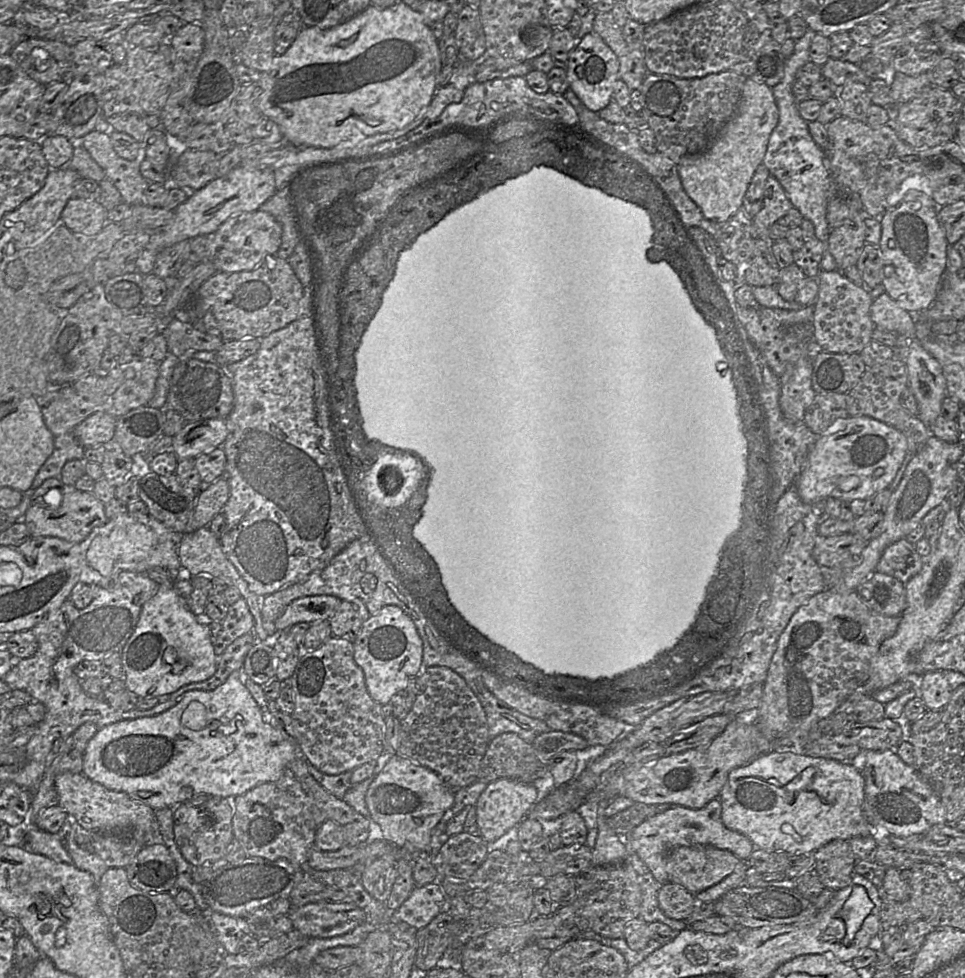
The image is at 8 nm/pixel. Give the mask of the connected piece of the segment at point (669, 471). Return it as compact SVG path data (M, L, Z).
M536 167L536 168L533 168L533 169L532 169L532 170L531 170L531 171L530 171L530 172L528 172L528 173L526 173L526 174L523 174L523 175L520 175L520 176L518 176L518 177L516 177L516 178L513 178L513 179L510 179L510 180L508 180L508 181L506 181L506 182L505 182L505 183L504 183L504 184L502 184L502 185L500 185L500 186L498 186L498 187L496 187L496 188L494 188L494 189L492 189L492 190L490 190L490 191L489 191L489 192L487 192L487 193L485 193L485 194L483 194L483 195L482 195L482 196L480 196L480 197L479 197L479 198L477 198L477 199L476 199L476 200L474 200L474 201L472 201L472 202L470 202L470 203L468 203L468 204L466 204L466 205L464 205L464 206L462 206L462 207L460 207L460 208L458 208L458 209L456 209L456 210L455 210L455 211L453 211L453 212L451 212L451 213L450 213L450 214L449 214L449 215L447 215L447 216L446 216L446 217L445 217L445 218L444 218L444 219L443 219L443 220L441 220L441 221L440 221L440 222L439 222L439 223L438 223L438 224L437 224L437 225L436 225L436 226L434 226L434 227L433 227L433 228L431 228L431 229L430 229L430 230L428 230L428 231L427 231L427 232L425 232L425 233L423 233L423 234L422 234L422 235L420 235L420 236L419 236L419 237L418 237L418 239L417 239L417 240L416 240L416 242L415 242L415 243L414 243L414 245L413 245L413 246L412 246L412 247L411 247L411 248L410 248L410 249L409 249L409 250L406 250L406 251L404 251L404 252L403 252L403 253L402 253L402 254L401 254L401 255L400 255L400 258L399 258L399 260L398 260L398 263L397 263L397 267L396 267L396 273L395 273L395 275L394 275L394 278L393 278L393 280L392 280L392 281L391 281L391 283L390 283L390 284L389 284L389 286L388 286L388 288L387 288L387 289L386 289L386 291L385 291L385 293L384 293L384 296L383 296L383 301L382 301L382 305L381 305L381 307L380 307L380 309L379 309L379 310L378 310L378 312L377 312L377 314L376 314L376 316L375 316L375 317L374 317L374 319L373 319L373 320L372 320L372 321L371 321L371 323L370 323L370 324L369 324L369 326L368 326L368 328L367 328L367 330L366 330L366 331L365 331L365 333L364 333L364 335L363 335L363 337L362 337L362 341L361 341L361 345L360 345L360 346L359 346L359 348L358 348L358 350L357 350L357 352L356 352L356 365L357 365L357 372L356 372L356 377L355 377L355 384L356 384L356 388L357 388L357 391L358 391L358 401L359 401L359 406L360 406L360 412L361 412L361 415L362 415L362 417L363 417L363 429L364 429L364 431L365 431L365 432L366 432L366 435L368 435L368 436L369 436L369 437L371 437L371 438L373 438L373 439L377 439L377 440L379 440L379 441L381 441L381 442L383 442L383 443L385 443L385 444L388 444L388 445L390 445L390 446L395 446L395 447L397 447L397 448L401 448L401 449L404 449L404 450L412 450L412 451L414 451L414 452L417 452L417 453L418 453L418 454L419 454L419 455L420 455L420 456L421 456L421 457L424 457L424 458L425 458L425 459L426 459L426 460L427 460L427 461L428 461L428 463L429 463L429 464L430 464L430 465L431 465L431 467L432 467L432 470L433 470L433 475L432 475L432 479L431 479L431 482L430 482L430 485L429 485L429 489L428 489L428 496L427 496L427 500L426 500L426 502L425 502L425 504L424 504L424 507L423 507L423 515L422 515L422 518L421 518L421 519L420 519L420 521L419 521L419 522L418 522L418 523L417 523L417 524L416 524L416 526L415 526L415 527L414 527L414 530L413 530L413 535L414 535L414 537L415 537L415 538L416 538L416 539L417 539L417 540L418 540L418 541L419 541L419 542L420 542L420 543L421 543L421 544L422 544L422 545L423 545L423 546L424 546L424 547L425 547L425 549L426 549L426 550L427 550L427 551L428 551L428 552L429 552L429 554L430 554L430 555L431 555L431 556L432 556L432 557L433 557L433 558L434 558L434 560L435 560L435 561L436 561L436 563L437 563L437 565L438 565L438 567L439 567L439 569L440 569L440 572L441 572L441 576L442 576L442 581L443 581L443 584L444 584L444 586L445 586L445 588L446 588L446 590L447 590L447 593L448 593L448 596L449 596L449 598L450 598L450 601L451 601L451 602L452 602L452 603L453 603L453 605L454 605L454 606L455 606L455 607L456 607L456 608L457 608L457 609L458 609L458 611L459 611L459 612L460 612L460 613L461 613L461 614L462 614L462 615L463 615L463 617L464 617L464 618L465 618L465 619L466 619L466 620L467 620L467 621L468 621L468 622L469 622L469 623L470 623L470 624L471 624L471 625L473 625L473 626L474 626L474 627L475 627L475 628L477 628L477 629L478 629L478 630L479 630L479 631L480 631L480 632L481 632L481 633L483 633L483 634L484 634L484 635L485 635L485 636L487 636L487 637L488 637L488 638L489 638L489 639L491 639L491 640L492 640L492 641L493 641L493 642L495 642L495 643L497 643L497 644L500 644L500 645L501 645L501 646L503 646L503 647L505 647L505 648L506 648L506 649L508 649L508 650L510 650L510 651L512 651L512 652L513 652L513 653L515 653L515 654L516 654L516 655L517 655L517 656L518 656L518 657L520 657L520 658L521 658L521 659L522 659L522 660L524 660L524 661L526 661L526 662L529 662L529 663L531 663L531 664L533 664L533 665L535 665L535 666L536 666L536 667L538 667L538 668L540 668L540 669L541 669L541 670L542 670L542 671L544 671L544 672L545 672L545 673L548 673L548 674L569 674L569 675L573 675L573 676L584 676L584 677L587 677L587 678L591 678L591 679L595 679L595 678L599 678L599 677L614 677L614 676L616 676L616 675L618 675L618 674L621 674L621 673L624 673L624 672L626 672L626 671L628 671L628 670L631 670L631 669L633 669L633 668L636 668L636 667L638 667L638 666L641 666L641 665L643 665L643 664L645 664L645 663L647 663L647 662L649 662L649 661L650 661L650 660L652 660L652 659L653 659L653 658L654 658L654 657L655 657L655 656L656 656L656 655L657 655L657 654L658 654L658 653L659 653L659 652L661 652L661 651L663 651L663 650L665 650L665 649L669 649L669 648L671 648L671 647L673 647L673 646L674 646L674 645L675 645L675 644L676 644L676 643L677 643L677 642L678 642L678 640L679 640L679 638L680 638L680 637L681 637L681 636L682 636L682 635L683 635L683 633L684 633L684 632L685 632L685 631L686 631L686 630L687 630L687 629L688 629L688 628L689 628L689 626L690 626L690 625L691 625L691 624L692 624L692 623L693 623L693 621L694 621L694 619L695 619L695 617L696 617L696 615L697 615L697 613L698 613L698 610L699 610L699 608L700 608L700 606L701 606L701 603L702 603L702 602L703 602L703 600L704 600L704 599L705 599L705 594L706 594L706 588L707 588L707 586L708 586L708 584L709 584L709 582L710 582L710 581L711 581L711 579L712 579L712 577L713 577L713 576L714 576L714 574L715 574L715 572L716 572L716 569L717 569L717 565L718 565L718 561L719 561L719 554L720 554L720 551L721 551L721 549L722 549L722 546L723 546L723 544L724 544L724 542L725 542L725 541L726 541L726 539L727 539L727 537L728 537L728 536L729 536L729 535L731 535L731 534L732 534L732 533L733 533L733 532L734 532L734 531L735 531L735 530L736 530L736 529L737 529L737 528L738 528L738 527L739 527L739 525L740 525L740 522L741 522L741 518L742 518L742 507L741 507L741 506L742 506L742 501L743 501L743 491L744 491L744 487L745 487L745 481L746 481L746 452L747 452L747 442L746 442L746 439L745 439L745 437L744 437L744 435L743 435L743 432L742 432L742 427L741 427L741 421L740 421L740 418L739 418L739 415L738 415L738 407L737 407L737 399L736 399L736 391L735 391L735 388L734 388L734 385L733 385L733 383L732 383L732 378L731 378L731 374L732 374L732 372L731 372L731 370L730 370L730 368L728 368L728 369L727 369L727 370L725 370L725 371L724 371L724 372L718 372L718 371L717 371L717 369L716 369L716 364L717 364L717 363L718 363L718 362L725 362L725 361L726 361L726 358L725 358L725 356L724 356L724 355L723 355L723 353L722 353L722 351L721 351L721 349L720 349L720 346L719 346L719 343L718 343L718 340L717 340L717 338L716 338L716 334L715 334L715 331L714 331L714 329L713 329L713 328L712 328L712 327L710 327L710 326L709 326L709 325L707 325L707 323L706 323L706 322L705 322L705 321L704 321L704 319L703 319L703 318L702 318L702 316L701 316L701 315L700 315L700 314L699 314L699 313L698 313L698 312L697 312L697 311L696 311L696 309L695 309L695 307L694 307L694 305L693 305L693 304L692 304L692 302L691 302L691 299L690 299L690 297L689 297L689 295L688 295L688 293L687 293L687 291L686 291L686 290L685 290L685 288L684 288L684 287L683 287L683 285L682 285L682 283L681 283L681 281L680 281L680 279L679 279L679 277L678 277L678 275L677 275L677 274L676 274L676 273L675 273L675 272L674 272L674 270L673 270L673 269L672 269L672 268L671 268L671 267L670 267L670 265L669 265L669 264L668 264L668 263L667 263L667 262L660 262L660 263L658 263L658 264L652 264L652 263L650 263L650 262L649 262L649 261L648 261L648 260L647 260L647 258L646 258L646 251L647 251L647 249L648 249L648 248L649 248L649 247L651 247L651 239L652 239L652 235L653 235L653 227L652 227L652 223L651 223L651 220L650 220L650 216L649 216L649 215L648 215L648 213L647 213L647 212L646 212L646 211L645 211L645 210L644 210L644 209L642 209L642 208L640 208L640 207L639 207L639 206L637 206L637 205L635 205L635 204L632 204L632 203L629 203L629 202L626 202L626 201L624 201L624 200L621 200L621 199L619 199L619 198L615 198L615 197L612 197L612 196L608 196L608 195L606 195L606 194L604 194L604 193L603 193L603 192L602 192L602 191L600 191L600 190L598 190L598 189L595 189L595 188L590 188L590 187L587 187L587 186L584 186L584 185L583 185L583 184L581 184L581 183L580 183L580 182L578 182L578 181L576 181L576 180L574 180L574 179L572 179L572 178L570 178L570 177L568 177L568 176L565 176L565 175L563 175L563 174L561 174L561 173L559 173L559 172L557 172L557 171L555 171L555 170L553 170L553 169L550 169L550 168L545 168L545 167Z

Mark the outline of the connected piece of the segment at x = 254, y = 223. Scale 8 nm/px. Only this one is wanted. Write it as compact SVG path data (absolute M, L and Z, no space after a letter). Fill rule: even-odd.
M262 210L241 212L226 220L213 235L209 237L208 260L214 264L217 272L235 273L252 271L272 255L276 255L282 242L282 228L279 222L269 213Z

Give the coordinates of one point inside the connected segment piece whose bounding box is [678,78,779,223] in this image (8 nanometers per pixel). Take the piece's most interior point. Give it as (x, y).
(717, 178)

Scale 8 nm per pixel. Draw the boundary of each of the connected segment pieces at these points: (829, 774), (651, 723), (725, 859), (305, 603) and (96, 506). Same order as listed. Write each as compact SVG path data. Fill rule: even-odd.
M790 751L763 753L729 772L718 799L723 825L745 835L755 848L768 852L808 853L836 839L849 841L858 836L874 837L874 826L864 812L865 779L850 762Z
M704 692L694 697L685 697L675 701L647 717L628 733L630 749L635 749L648 742L663 743L687 726L698 723L707 717L722 714L725 704L731 697L732 692Z
M679 846L672 850L667 858L668 882L682 886L695 895L731 874L740 861L732 852L713 846Z
M330 595L307 596L293 600L276 619L277 632L287 631L298 623L316 623L329 620L342 600Z
M63 485L61 492L50 489L42 496L43 503L31 503L23 520L32 537L56 537L71 543L83 541L91 531L105 524L108 518L105 515L104 504L93 493L83 492Z

